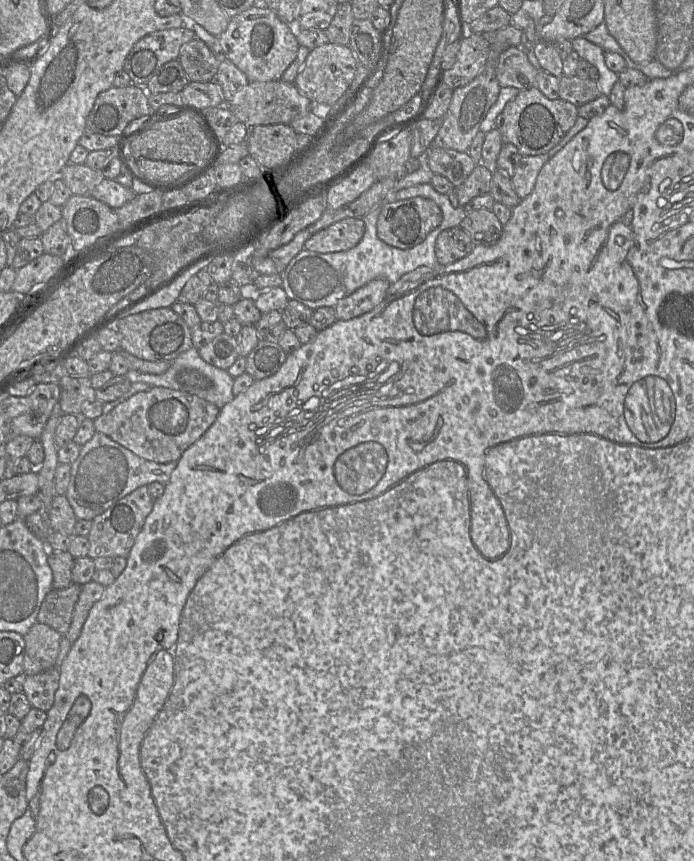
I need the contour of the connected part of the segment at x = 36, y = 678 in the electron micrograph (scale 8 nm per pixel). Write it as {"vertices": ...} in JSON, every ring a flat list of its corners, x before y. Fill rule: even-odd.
{"vertices":[[53,667,41,673,26,676,23,692,31,707,47,712,54,702,59,685,59,667]]}

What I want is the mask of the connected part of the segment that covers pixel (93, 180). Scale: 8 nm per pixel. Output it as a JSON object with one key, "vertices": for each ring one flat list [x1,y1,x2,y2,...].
{"vertices":[[68,163,57,176,63,180,65,185,69,188,72,195,86,196,91,195,92,190,104,179,101,170,94,170,85,164,71,164]]}

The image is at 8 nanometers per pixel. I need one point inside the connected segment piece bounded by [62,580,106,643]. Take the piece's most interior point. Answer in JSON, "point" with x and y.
{"point":[91,592]}

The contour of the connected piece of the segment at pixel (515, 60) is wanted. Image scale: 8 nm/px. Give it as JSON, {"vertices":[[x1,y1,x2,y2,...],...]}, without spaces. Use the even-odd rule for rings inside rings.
{"vertices":[[519,47,506,49,499,57,496,77,501,87,515,87,520,91,536,87,538,70]]}

